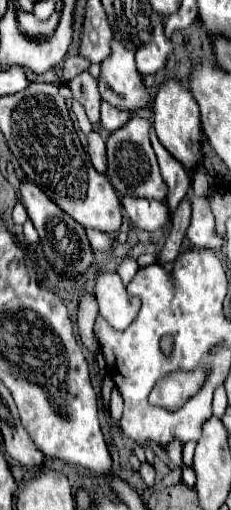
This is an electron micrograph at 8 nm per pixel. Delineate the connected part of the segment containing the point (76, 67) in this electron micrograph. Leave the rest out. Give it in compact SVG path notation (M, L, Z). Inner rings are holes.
M68 57L64 61L64 75L70 75L70 79L72 79L72 77L80 75L82 71L86 71L88 65L90 65L90 61L86 61L82 57Z

